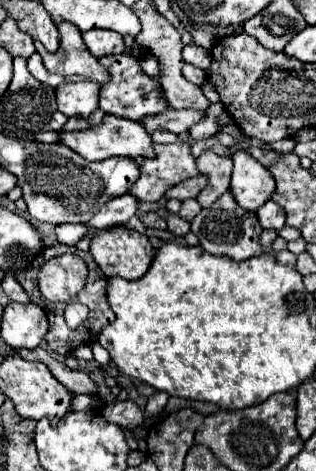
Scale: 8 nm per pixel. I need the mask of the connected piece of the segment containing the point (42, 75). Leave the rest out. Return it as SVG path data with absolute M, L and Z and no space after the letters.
M37 52L29 58L29 72L31 72L39 82L49 84L49 86L57 86L57 84L61 84L61 82L63 82L63 78L61 78L61 76L55 76L55 74L47 72L47 68L43 66L41 56L39 56Z

